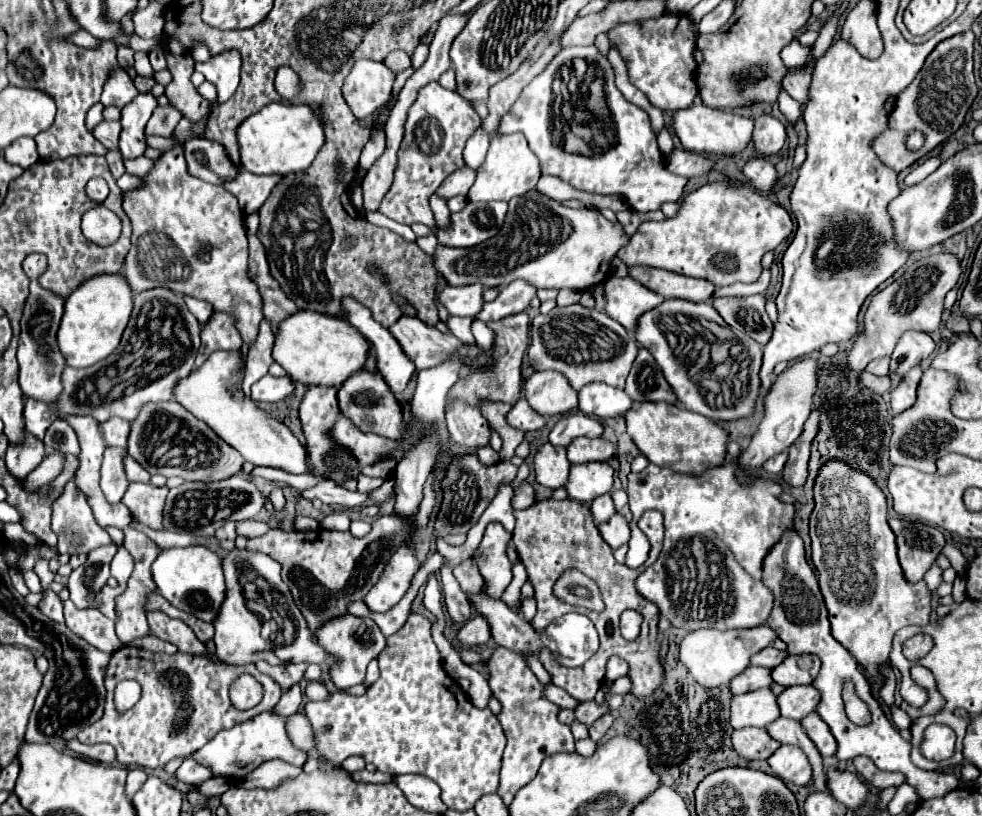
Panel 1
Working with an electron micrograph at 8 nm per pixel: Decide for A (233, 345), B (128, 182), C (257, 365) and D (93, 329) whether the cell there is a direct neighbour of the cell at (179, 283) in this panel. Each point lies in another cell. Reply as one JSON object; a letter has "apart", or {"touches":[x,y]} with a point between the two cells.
{"A":{"touches":[233,323]},"B":{"touches":[137,188]},"C":{"touches":[257,331]},"D":{"touches":[127,283]}}

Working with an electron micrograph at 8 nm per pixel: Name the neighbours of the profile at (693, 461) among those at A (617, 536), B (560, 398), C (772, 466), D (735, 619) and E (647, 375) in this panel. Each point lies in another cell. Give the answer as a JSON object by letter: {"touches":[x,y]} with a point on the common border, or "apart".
{"A":"apart","B":"apart","C":"apart","D":{"touches":[686,472]},"E":{"touches":[656,401]}}

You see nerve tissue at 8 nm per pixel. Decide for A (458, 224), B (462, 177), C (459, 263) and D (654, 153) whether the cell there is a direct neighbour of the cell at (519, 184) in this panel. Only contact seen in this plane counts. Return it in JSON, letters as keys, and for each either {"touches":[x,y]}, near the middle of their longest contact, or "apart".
{"A":{"touches":[487,200]},"B":{"touches":[471,184]},"C":{"touches":[521,195]},"D":{"touches":[528,146]}}

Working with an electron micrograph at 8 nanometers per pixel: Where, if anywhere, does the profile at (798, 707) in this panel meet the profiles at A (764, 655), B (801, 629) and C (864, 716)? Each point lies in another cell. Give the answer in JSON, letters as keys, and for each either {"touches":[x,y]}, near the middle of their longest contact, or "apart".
{"A":"apart","B":{"touches":[818,694]},"C":"apart"}

